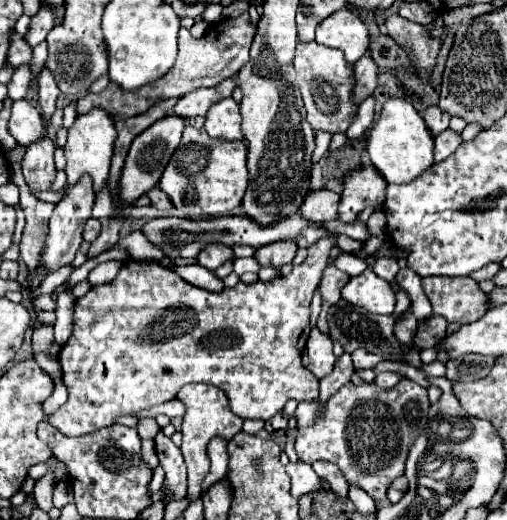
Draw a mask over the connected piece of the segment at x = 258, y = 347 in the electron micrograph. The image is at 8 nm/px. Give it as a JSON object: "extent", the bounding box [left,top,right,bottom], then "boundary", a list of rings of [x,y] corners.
{"extent":[50,237,334,435],"boundary":[[[324,237],[318,243],[308,247],[308,257],[300,265],[296,265],[290,275],[278,275],[272,283],[256,281],[252,285],[246,285],[246,283],[240,281],[234,289],[224,289],[222,293],[210,293],[210,291],[198,289],[198,287],[190,285],[188,281],[182,281],[182,277],[178,277],[176,271],[164,269],[158,261],[126,261],[114,281],[110,281],[106,285],[92,287],[84,297],[76,299],[72,337],[62,345],[62,349],[58,353],[60,367],[62,367],[62,383],[68,389],[68,401],[56,413],[50,415],[50,423],[58,431],[62,431],[64,435],[92,433],[96,429],[114,425],[116,419],[122,417],[122,415],[134,415],[134,413],[138,413],[142,409],[150,409],[154,405],[160,405],[160,403],[166,403],[166,401],[174,399],[176,393],[188,383],[210,383],[210,385],[220,387],[228,395],[230,409],[234,411],[234,415],[238,415],[242,419],[262,419],[262,421],[266,421],[266,419],[274,417],[278,411],[282,411],[282,407],[286,405],[288,399],[296,399],[296,401],[312,401],[312,399],[316,399],[318,397],[318,379],[302,365],[302,349],[306,345],[304,333],[306,333],[306,337],[310,333],[308,307],[310,307],[310,301],[312,301],[312,293],[314,293],[314,289],[318,287],[318,283],[322,279],[322,271],[328,267],[328,259],[330,259],[332,247],[334,247],[334,237]]]}

